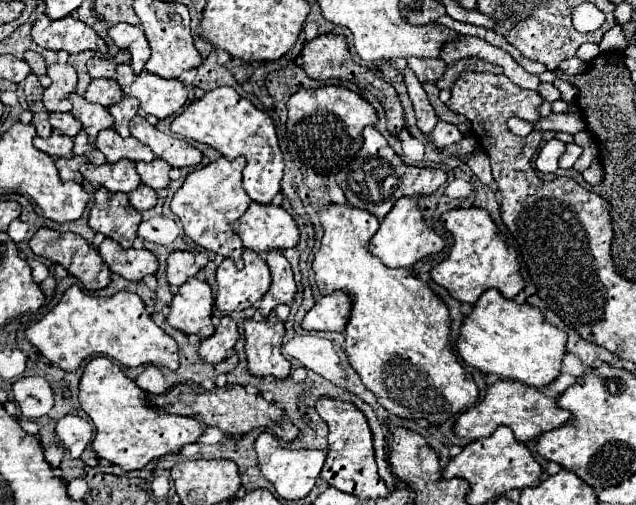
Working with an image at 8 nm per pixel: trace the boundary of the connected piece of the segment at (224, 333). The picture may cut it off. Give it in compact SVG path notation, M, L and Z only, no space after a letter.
M222 317L216 331L208 339L200 341L198 353L200 353L202 361L212 363L212 365L224 361L230 355L230 351L232 351L234 343L238 341L238 337L240 337L240 333L238 333L236 323L228 317Z

